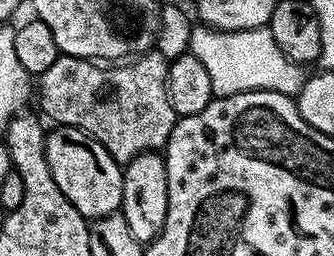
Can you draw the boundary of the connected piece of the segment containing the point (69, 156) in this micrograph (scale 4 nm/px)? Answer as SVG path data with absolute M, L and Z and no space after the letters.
M52 126L45 134L45 157L49 161L49 173L53 173L53 181L57 181L57 189L69 197L73 209L77 209L84 219L106 219L122 208L123 167L105 145L98 143L86 131Z

